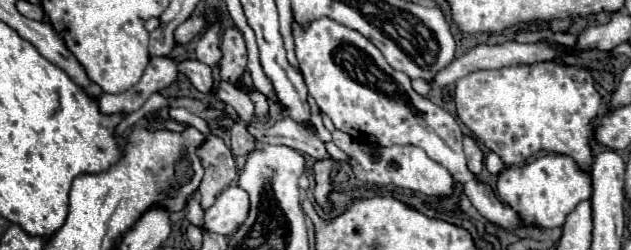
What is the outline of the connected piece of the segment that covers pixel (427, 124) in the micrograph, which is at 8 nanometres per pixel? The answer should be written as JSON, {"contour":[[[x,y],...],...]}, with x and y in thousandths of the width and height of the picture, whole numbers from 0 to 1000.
{"contour":[[[509,72],[487,120],[464,96],[464,144],[468,216],[490,376],[502,400],[509,448],[528,480],[534,520],[544,520],[559,552],[569,552],[569,568],[582,576],[655,576],[670,592],[683,640],[718,696],[721,728],[734,744],[737,784],[765,872],[810,928],[832,904],[819,840],[794,808],[781,752],[756,720],[756,704],[740,672],[731,568],[734,528],[724,480],[680,392],[661,376],[651,344],[651,320],[642,296],[623,280],[607,216],[578,144],[534,96],[525,72]]]}

